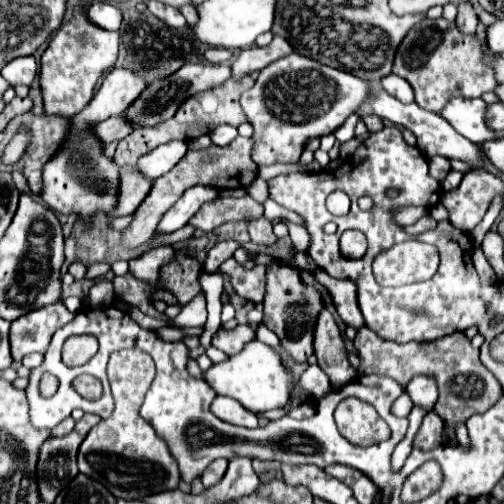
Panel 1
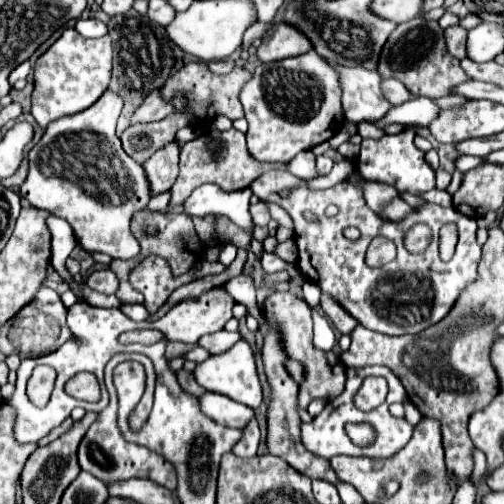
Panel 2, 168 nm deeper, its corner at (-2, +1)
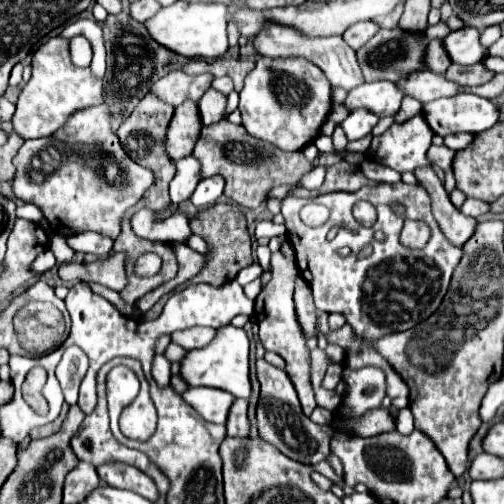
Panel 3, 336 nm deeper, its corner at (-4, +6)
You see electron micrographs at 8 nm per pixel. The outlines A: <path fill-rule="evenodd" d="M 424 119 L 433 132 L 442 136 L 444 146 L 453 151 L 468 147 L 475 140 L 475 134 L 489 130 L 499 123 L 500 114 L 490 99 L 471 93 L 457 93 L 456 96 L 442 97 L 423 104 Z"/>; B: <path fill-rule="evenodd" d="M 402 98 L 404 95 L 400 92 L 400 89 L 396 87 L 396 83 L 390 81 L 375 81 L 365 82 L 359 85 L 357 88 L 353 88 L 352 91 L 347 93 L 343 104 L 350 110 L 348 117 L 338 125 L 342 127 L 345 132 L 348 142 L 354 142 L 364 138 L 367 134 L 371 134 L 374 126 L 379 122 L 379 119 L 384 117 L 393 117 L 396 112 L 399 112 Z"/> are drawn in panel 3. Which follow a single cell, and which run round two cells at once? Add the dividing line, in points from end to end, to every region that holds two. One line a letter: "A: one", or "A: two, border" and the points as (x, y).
A: two, border (474, 134), (466, 131), (456, 131), (442, 136)
B: two, border (350, 112), (356, 108), (364, 108), (371, 111), (378, 119)

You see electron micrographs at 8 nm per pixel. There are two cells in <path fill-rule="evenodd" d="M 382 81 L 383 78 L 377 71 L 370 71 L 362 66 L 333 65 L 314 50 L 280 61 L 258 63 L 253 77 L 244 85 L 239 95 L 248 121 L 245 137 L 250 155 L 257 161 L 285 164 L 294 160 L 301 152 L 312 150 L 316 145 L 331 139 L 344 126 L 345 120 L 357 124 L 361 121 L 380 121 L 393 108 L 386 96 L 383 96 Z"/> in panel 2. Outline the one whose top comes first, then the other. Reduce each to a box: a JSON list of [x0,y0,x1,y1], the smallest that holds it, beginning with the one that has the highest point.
[[239,50,345,163],[333,65,393,122]]

